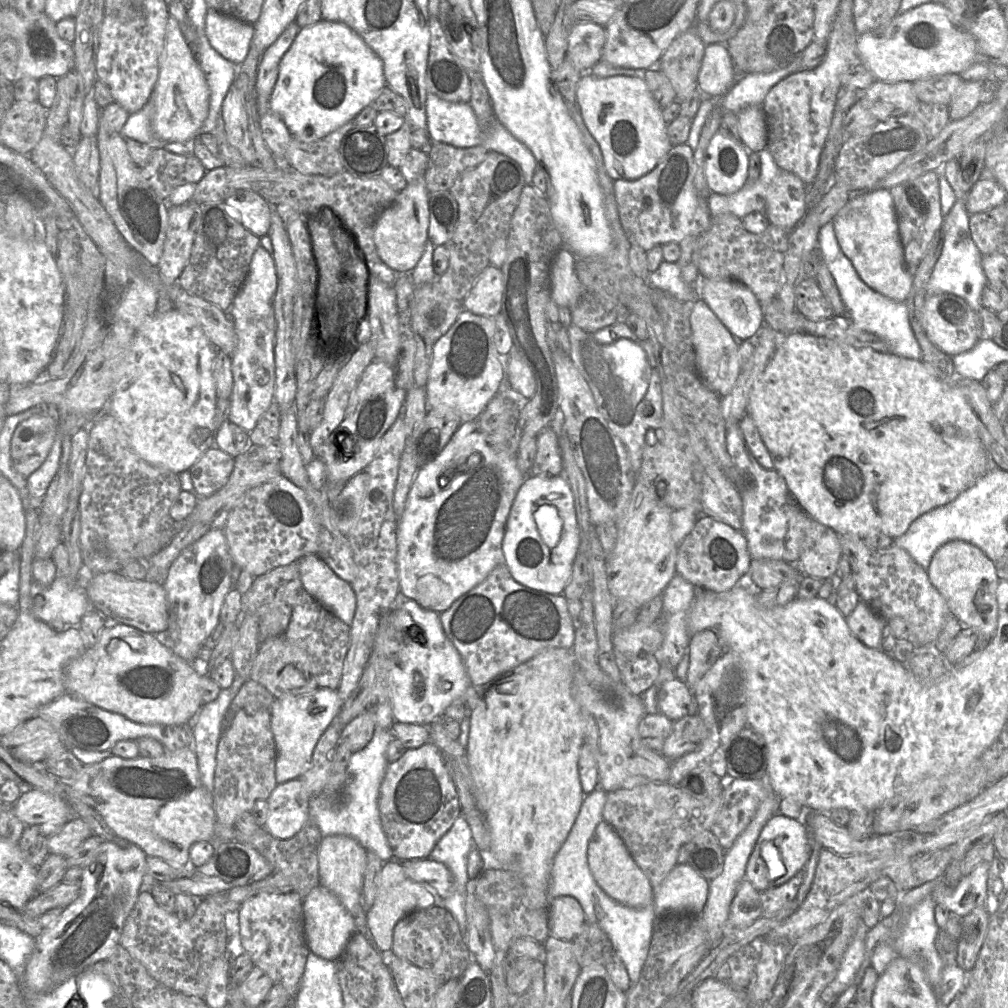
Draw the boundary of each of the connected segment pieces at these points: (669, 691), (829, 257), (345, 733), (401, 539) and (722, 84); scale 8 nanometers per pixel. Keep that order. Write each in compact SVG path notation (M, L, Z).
M676 678L664 682L659 687L657 705L660 713L672 721L697 712L692 691Z
M833 220L819 229L818 251L826 263L846 308L852 325L860 330L877 335L889 345L889 352L904 358L920 360L921 347L910 325L907 303L892 300L874 291L859 277L851 261L843 254L834 231Z
M366 710L343 726L340 731L339 745L344 745L352 753L359 751L370 742L375 729L374 714Z
M467 421L460 424L450 441L433 461L418 469L407 497L405 509L397 524L397 566L399 589L403 596L416 601L424 609L441 614L448 610L458 598L483 582L495 567L505 564L502 543L507 519L516 494L527 477L527 474L522 473L518 468L516 453L493 449L487 443L477 422Z
M708 44L698 75L698 89L711 98L721 98L736 82L736 67L724 44Z

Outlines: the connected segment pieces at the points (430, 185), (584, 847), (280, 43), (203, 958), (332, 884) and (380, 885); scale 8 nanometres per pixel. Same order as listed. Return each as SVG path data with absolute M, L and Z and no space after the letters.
M432 142L428 149L428 166L424 173L429 194L450 190L463 172L480 164L489 153L484 145L457 148L446 143Z
M601 788L585 795L578 817L568 837L554 857L548 896L550 901L561 896L571 896L580 902L587 923L596 923L608 935L615 953L624 963L630 983L633 985L640 978L658 919L653 903L643 908L631 908L610 898L597 884L590 871L587 858L588 845L597 825L603 821L606 798L607 792Z
M295 21L291 22L265 50L260 59L255 82L260 113L269 106L269 98L277 81L280 61L294 41L299 29Z
M141 891L134 908L127 917L119 944L138 960L148 973L158 982L173 991L184 995L205 999L213 961L227 953L227 936L224 930L224 920L227 912L208 898L197 901L196 912L191 919L182 920L177 914L164 910L154 899L150 891Z
M346 835L322 837L318 850L320 885L335 894L341 904L353 915L361 909L361 896L368 851L358 840Z
M392 859L383 864L375 877L377 892L372 907L366 912L367 930L381 954L392 953L393 932L396 924L408 914L433 906L444 907L444 900L429 886L418 883L406 875L403 862Z

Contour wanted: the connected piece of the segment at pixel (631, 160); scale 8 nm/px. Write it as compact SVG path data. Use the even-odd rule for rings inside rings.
M587 72L577 84L575 100L585 126L599 145L605 170L613 181L639 179L652 171L673 147L662 110L643 78L621 75L599 78Z

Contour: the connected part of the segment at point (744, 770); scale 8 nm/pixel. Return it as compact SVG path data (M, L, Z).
M744 727L732 738L726 750L726 776L766 780L767 765L764 739L750 727Z

